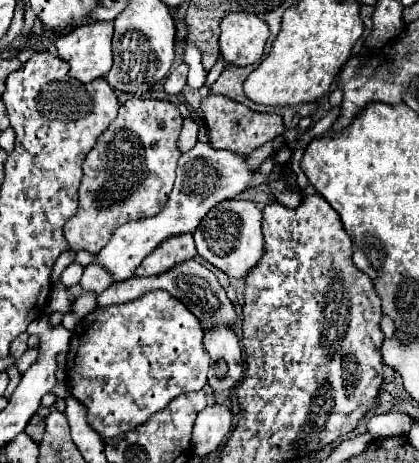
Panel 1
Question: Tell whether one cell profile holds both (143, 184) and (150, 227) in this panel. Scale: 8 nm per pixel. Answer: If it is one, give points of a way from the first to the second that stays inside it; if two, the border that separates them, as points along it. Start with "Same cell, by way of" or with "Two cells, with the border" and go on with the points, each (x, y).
Two cells, with the border (112, 236), (117, 228), (124, 226), (127, 222), (144, 220), (161, 213), (169, 199), (169, 194), (173, 191), (177, 164)

